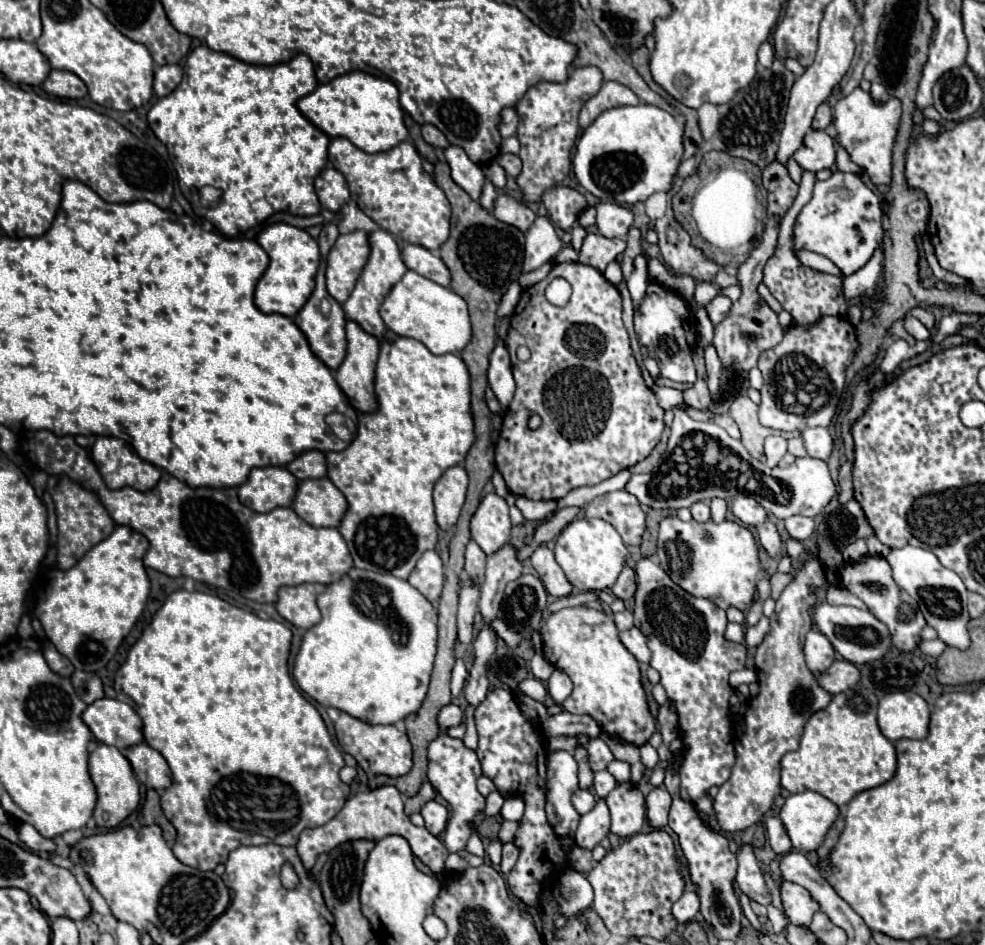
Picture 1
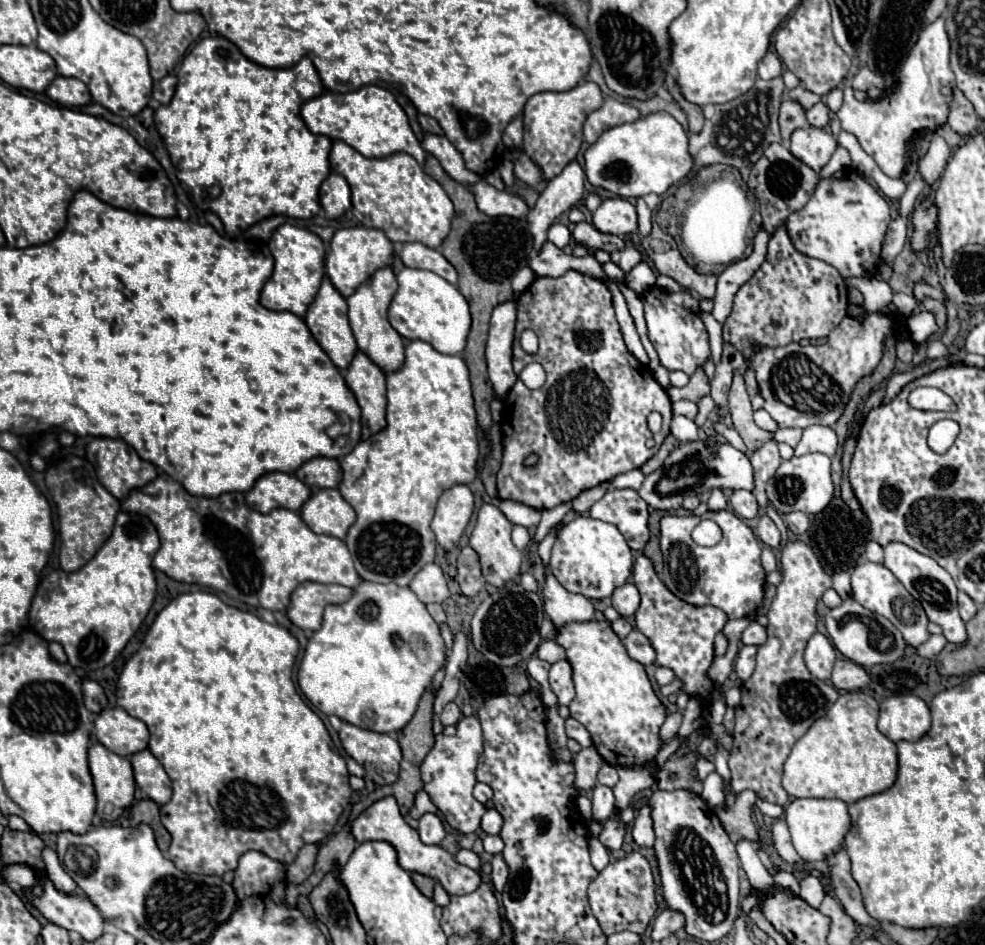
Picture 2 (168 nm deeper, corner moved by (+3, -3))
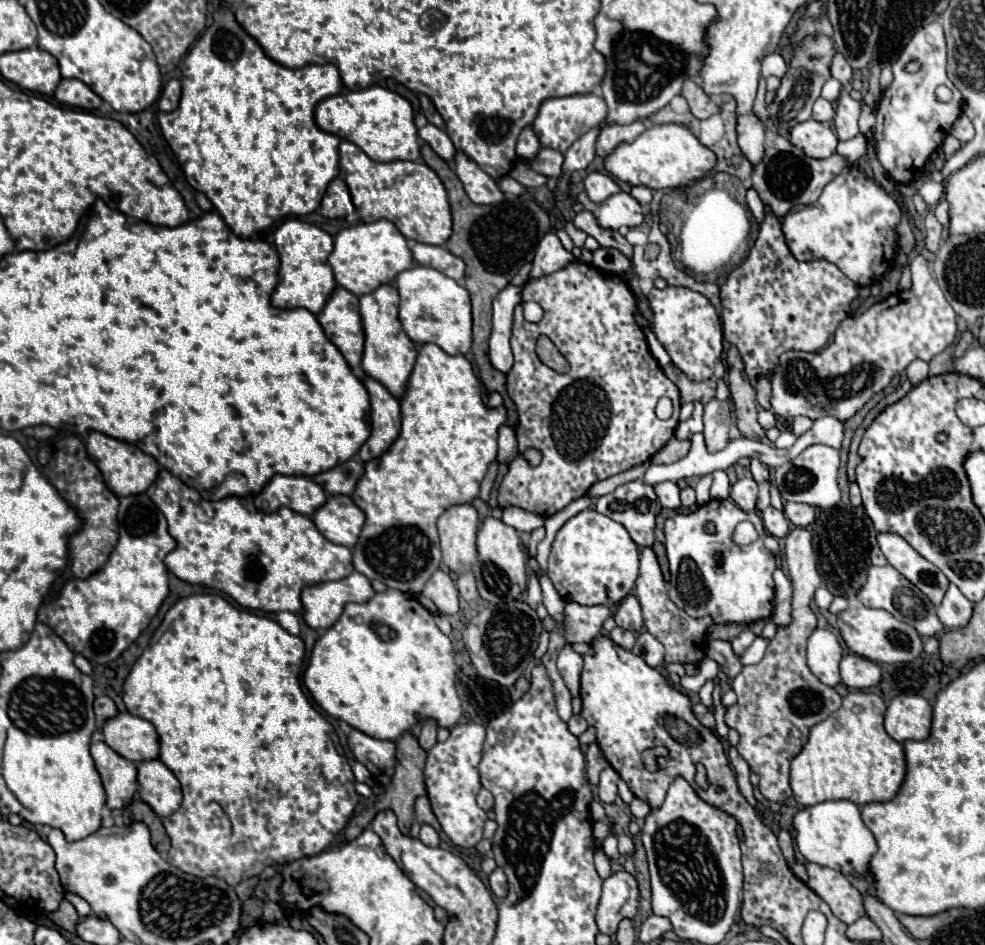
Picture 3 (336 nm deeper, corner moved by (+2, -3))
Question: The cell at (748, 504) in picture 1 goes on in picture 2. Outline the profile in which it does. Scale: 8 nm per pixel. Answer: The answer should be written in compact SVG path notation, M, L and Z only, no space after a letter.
M737 491L737 493L733 493L729 505L735 511L735 515L741 517L741 519L755 519L757 513L759 513L755 495L749 493L749 491Z

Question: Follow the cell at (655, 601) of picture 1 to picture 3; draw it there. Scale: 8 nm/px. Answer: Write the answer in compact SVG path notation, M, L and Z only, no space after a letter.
M644 547L640 551L640 577L636 581L634 595L638 597L638 601L642 605L646 631L652 633L666 647L666 657L664 657L666 663L682 663L684 665L684 663L700 663L704 659L704 655L706 655L706 627L712 621L710 621L710 617L692 619L668 599L664 577L660 573L660 565L658 565L658 559L656 559L652 547Z

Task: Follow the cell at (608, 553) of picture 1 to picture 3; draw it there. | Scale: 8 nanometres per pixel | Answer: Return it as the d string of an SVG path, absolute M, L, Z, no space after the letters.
M586 509L568 519L556 533L546 573L564 601L612 607L632 593L640 571L638 555L638 545L620 523Z

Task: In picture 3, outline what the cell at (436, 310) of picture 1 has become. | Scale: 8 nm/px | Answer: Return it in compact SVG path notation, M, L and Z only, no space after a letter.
M416 265L396 277L400 293L400 323L414 343L436 343L448 355L466 355L472 345L470 293L444 273Z

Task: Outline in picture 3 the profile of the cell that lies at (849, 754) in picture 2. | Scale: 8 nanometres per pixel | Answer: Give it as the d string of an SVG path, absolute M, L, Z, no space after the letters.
M850 691L842 707L816 723L802 753L792 759L790 785L800 805L848 799L856 805L890 801L906 777L904 747L884 729L884 701L874 693Z

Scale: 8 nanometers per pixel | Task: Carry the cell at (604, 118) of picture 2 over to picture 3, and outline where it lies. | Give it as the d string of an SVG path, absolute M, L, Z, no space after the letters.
M636 121L630 125L604 125L596 141L596 153L602 159L606 159L620 143L632 143L644 131L646 131L646 125L642 121Z

